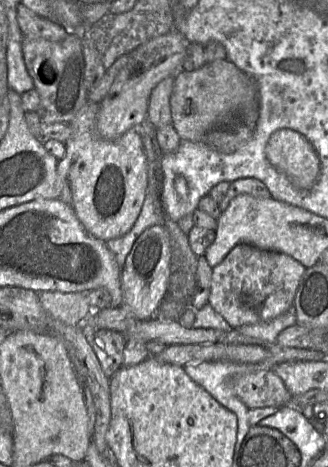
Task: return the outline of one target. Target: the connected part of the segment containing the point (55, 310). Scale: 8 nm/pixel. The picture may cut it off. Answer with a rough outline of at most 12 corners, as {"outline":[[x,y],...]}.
{"outline":[[43,291],[50,316],[77,325],[93,312],[90,291]]}

